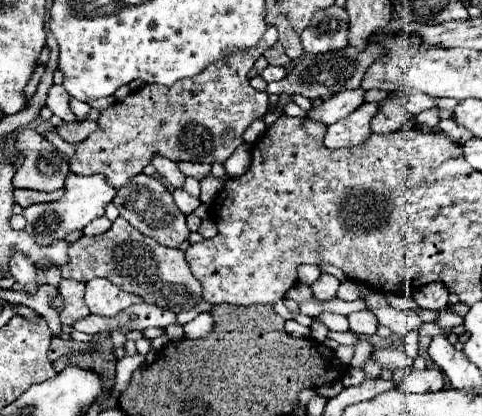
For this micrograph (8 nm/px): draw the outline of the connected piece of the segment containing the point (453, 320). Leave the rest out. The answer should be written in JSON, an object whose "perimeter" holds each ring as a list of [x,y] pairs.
{"perimeter":[[[443,308],[443,310],[439,310],[439,322],[437,322],[437,326],[441,326],[441,328],[447,328],[447,330],[453,330],[455,326],[459,326],[459,324],[463,324],[463,318],[461,316],[457,316],[455,312],[451,312],[451,308]]]}

